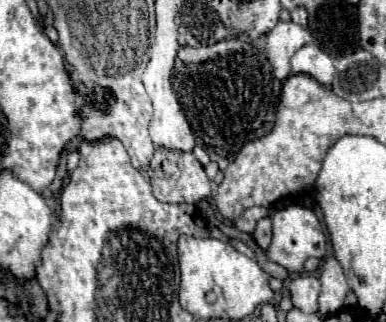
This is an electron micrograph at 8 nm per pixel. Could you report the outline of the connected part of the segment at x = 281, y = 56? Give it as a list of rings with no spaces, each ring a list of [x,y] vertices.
[[[277,23],[273,31],[267,33],[267,59],[273,65],[273,77],[285,81],[291,75],[291,57],[297,49],[309,43],[311,33],[297,23]]]

